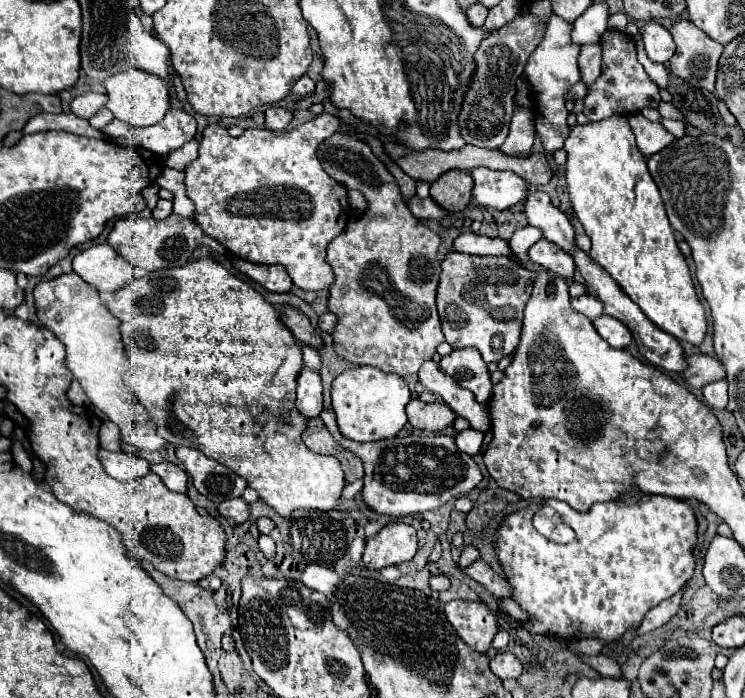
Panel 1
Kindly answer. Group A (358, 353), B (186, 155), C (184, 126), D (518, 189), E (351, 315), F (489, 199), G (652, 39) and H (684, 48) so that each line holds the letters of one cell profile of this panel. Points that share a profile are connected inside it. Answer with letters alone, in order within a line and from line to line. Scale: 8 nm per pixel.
A E
B
C
D F
G
H

